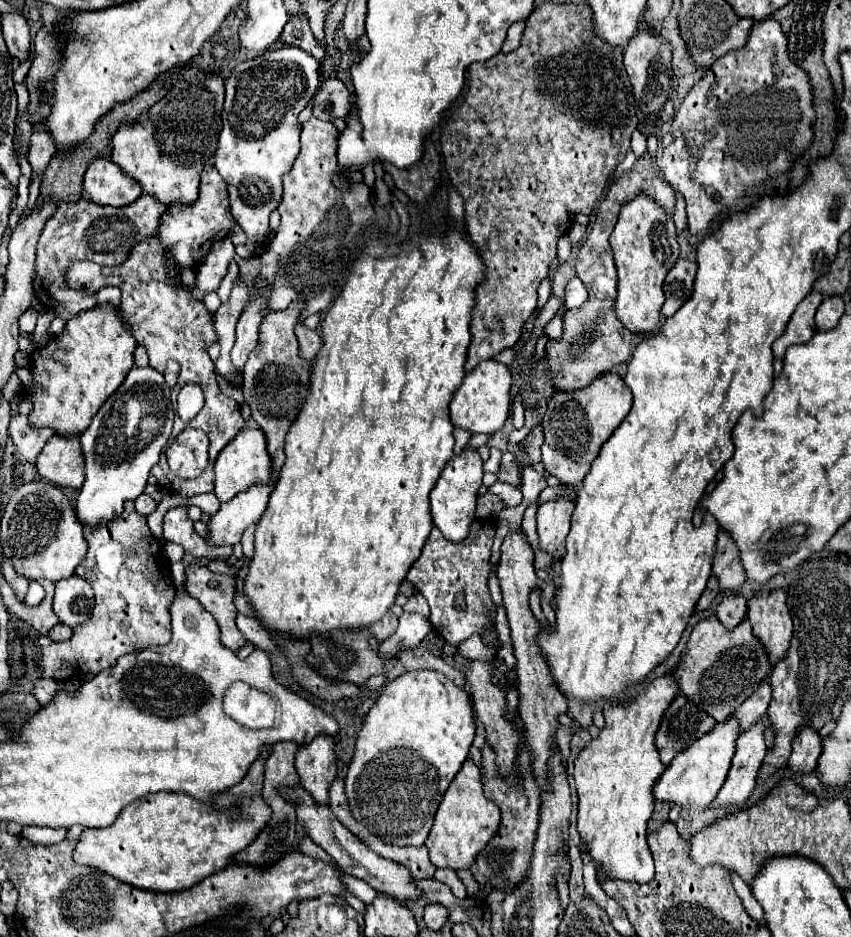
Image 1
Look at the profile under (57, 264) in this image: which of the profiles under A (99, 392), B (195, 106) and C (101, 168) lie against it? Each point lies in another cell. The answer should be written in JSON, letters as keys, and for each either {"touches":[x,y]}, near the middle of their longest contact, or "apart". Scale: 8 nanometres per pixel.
{"A":{"touches":[81,311]},"B":{"touches":[156,199]},"C":{"touches":[111,205]}}

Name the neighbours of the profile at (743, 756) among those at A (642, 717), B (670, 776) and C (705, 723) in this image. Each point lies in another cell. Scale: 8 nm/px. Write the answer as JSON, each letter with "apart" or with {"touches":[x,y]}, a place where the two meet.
{"A":"apart","B":{"touches":[729,767]},"C":"apart"}

